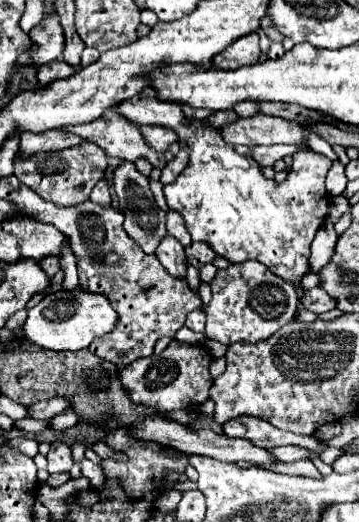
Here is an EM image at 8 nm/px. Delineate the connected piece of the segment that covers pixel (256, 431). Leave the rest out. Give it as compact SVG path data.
M239 416L235 420L229 420L227 424L223 424L223 432L231 438L251 440L255 446L265 448L265 450L297 444L297 446L303 446L303 448L309 448L309 450L321 454L327 448L327 444L319 442L315 436L297 436L291 432L283 432L253 416Z

